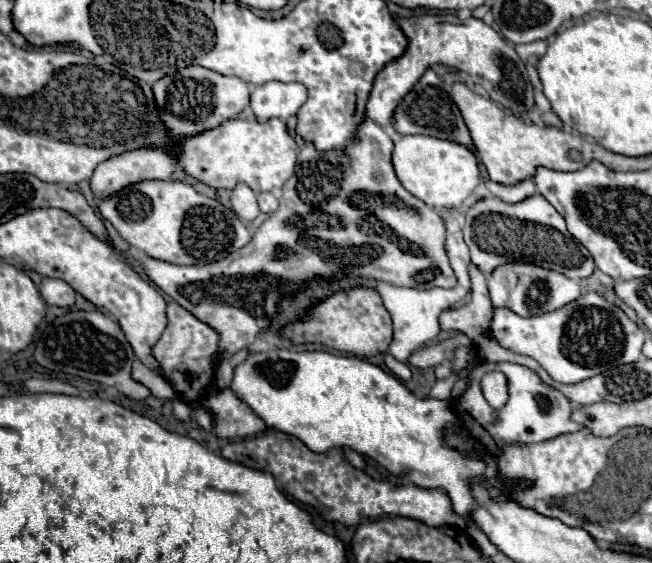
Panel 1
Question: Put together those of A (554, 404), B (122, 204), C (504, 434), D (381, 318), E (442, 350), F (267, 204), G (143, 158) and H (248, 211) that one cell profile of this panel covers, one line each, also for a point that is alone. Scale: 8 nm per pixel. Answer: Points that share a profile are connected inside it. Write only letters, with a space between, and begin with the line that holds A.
A C
B
D
E
F
G
H

